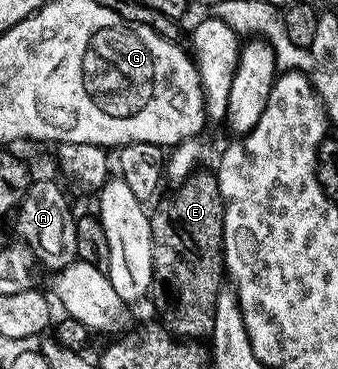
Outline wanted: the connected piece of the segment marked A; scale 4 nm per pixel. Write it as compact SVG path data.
M31 181L16 208L18 214L17 236L36 255L37 261L52 268L51 271L63 270L78 258L76 248L76 214L70 211L70 202L66 194L54 182Z

